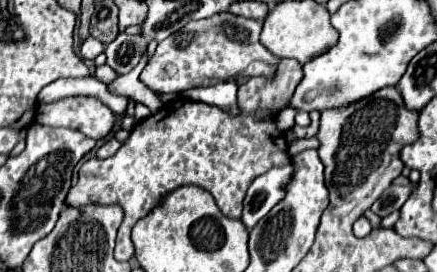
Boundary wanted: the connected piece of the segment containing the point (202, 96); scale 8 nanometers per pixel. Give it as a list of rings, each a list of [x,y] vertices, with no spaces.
[[[217,82],[213,86],[201,88],[201,90],[187,90],[185,92],[187,100],[195,100],[195,102],[205,102],[209,106],[217,106],[219,110],[237,116],[239,104],[237,104],[237,86],[235,82]]]

